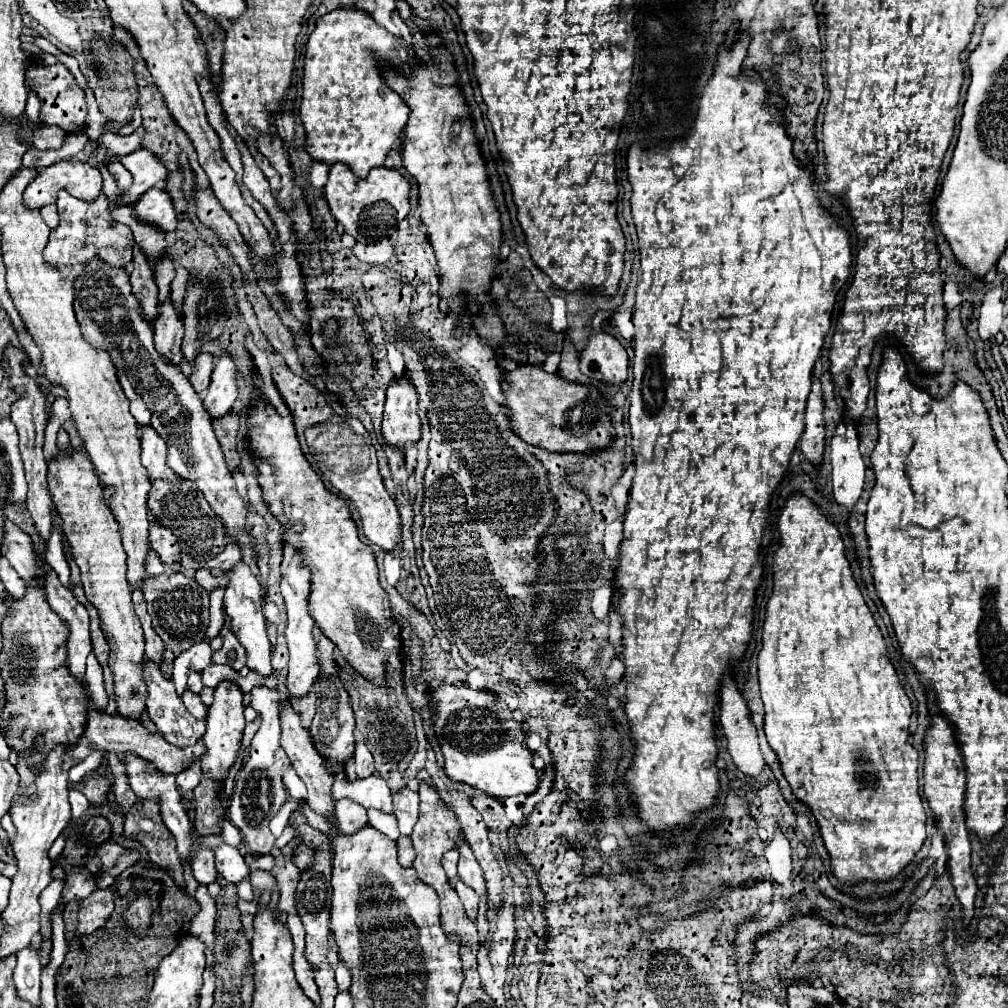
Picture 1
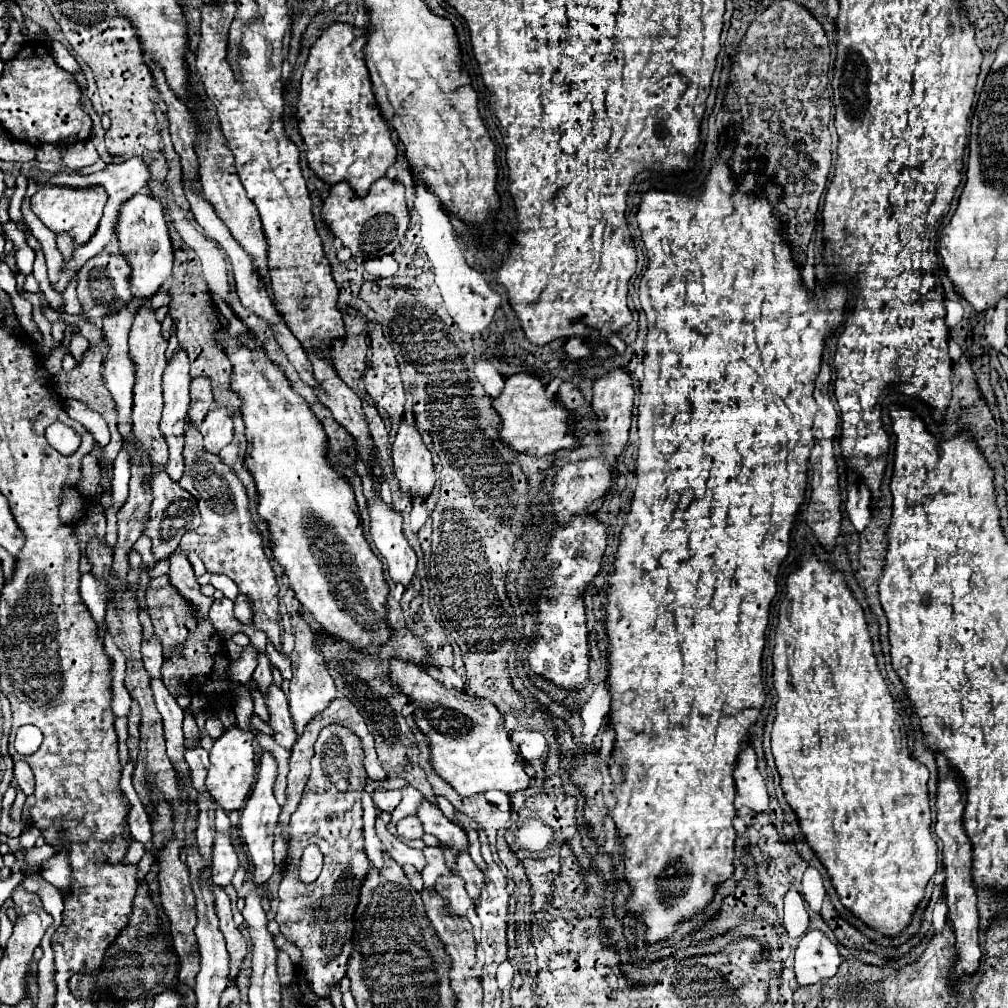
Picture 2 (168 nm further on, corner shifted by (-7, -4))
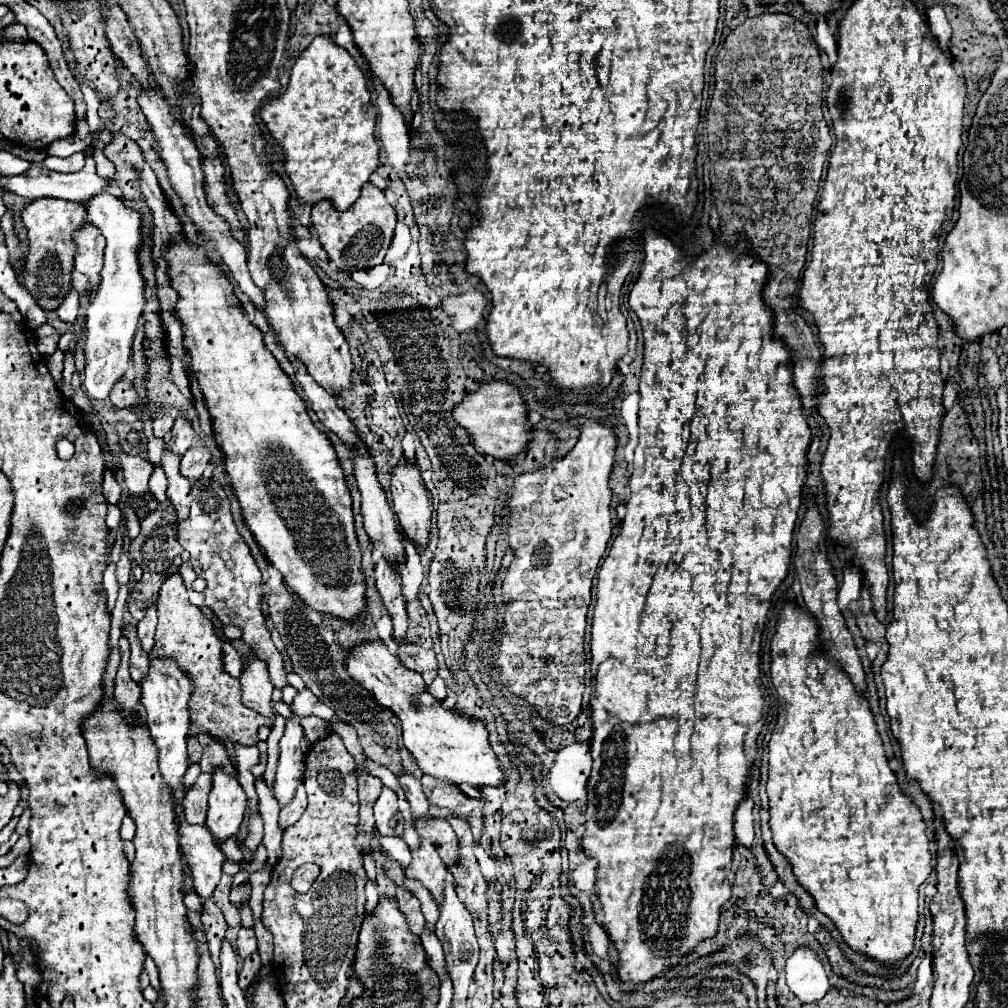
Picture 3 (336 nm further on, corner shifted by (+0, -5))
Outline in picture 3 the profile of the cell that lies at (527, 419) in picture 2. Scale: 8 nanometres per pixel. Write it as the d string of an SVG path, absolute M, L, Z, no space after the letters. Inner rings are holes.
M495 380L481 384L477 392L469 394L461 404L453 408L453 418L469 430L475 448L481 454L493 456L497 460L511 460L529 448L531 430L527 428L527 404L513 382Z

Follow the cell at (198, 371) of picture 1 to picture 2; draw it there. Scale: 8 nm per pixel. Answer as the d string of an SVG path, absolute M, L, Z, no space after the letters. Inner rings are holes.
M206 377L194 379L190 385L190 397L192 397L192 401L190 401L190 409L188 409L188 421L192 425L200 425L202 417L206 417L206 413L214 407L210 379L206 379Z

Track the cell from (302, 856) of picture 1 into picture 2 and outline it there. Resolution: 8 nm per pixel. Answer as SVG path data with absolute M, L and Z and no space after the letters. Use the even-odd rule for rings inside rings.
M342 725L324 727L314 749L312 773L302 795L302 803L290 817L288 859L278 889L280 905L276 923L280 925L280 933L302 951L302 959L298 963L298 971L304 973L302 979L310 983L316 997L326 999L330 997L330 989L346 975L346 963L354 951L352 937L358 891L370 869L370 861L364 851L360 803L366 787L366 771L362 765L364 751L360 739ZM312 843L318 845L324 855L324 869L314 883L306 885L298 879L298 865L302 851ZM318 899L322 901L320 909L312 909L312 903Z

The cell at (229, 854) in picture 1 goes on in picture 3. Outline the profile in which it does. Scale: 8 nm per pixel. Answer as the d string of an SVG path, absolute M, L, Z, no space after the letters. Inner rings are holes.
M181 818L181 828L178 832L185 862L191 866L195 892L201 898L209 898L223 874L221 868L223 868L225 856L205 826L191 826L191 824L185 824L185 820Z

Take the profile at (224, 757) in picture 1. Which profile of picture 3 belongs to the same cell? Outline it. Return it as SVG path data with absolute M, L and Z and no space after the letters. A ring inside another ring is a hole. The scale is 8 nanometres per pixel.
M219 766L213 772L205 826L211 830L217 842L223 842L229 836L237 836L245 810L247 810L247 796L239 784L237 772L229 774L223 766Z

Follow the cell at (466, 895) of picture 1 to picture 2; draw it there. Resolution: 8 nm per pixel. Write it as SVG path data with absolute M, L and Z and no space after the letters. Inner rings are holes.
M456 853L456 865L452 869L458 877L464 879L466 891L472 899L480 897L480 889L484 883L484 873L478 869L478 865L470 859L470 853Z

